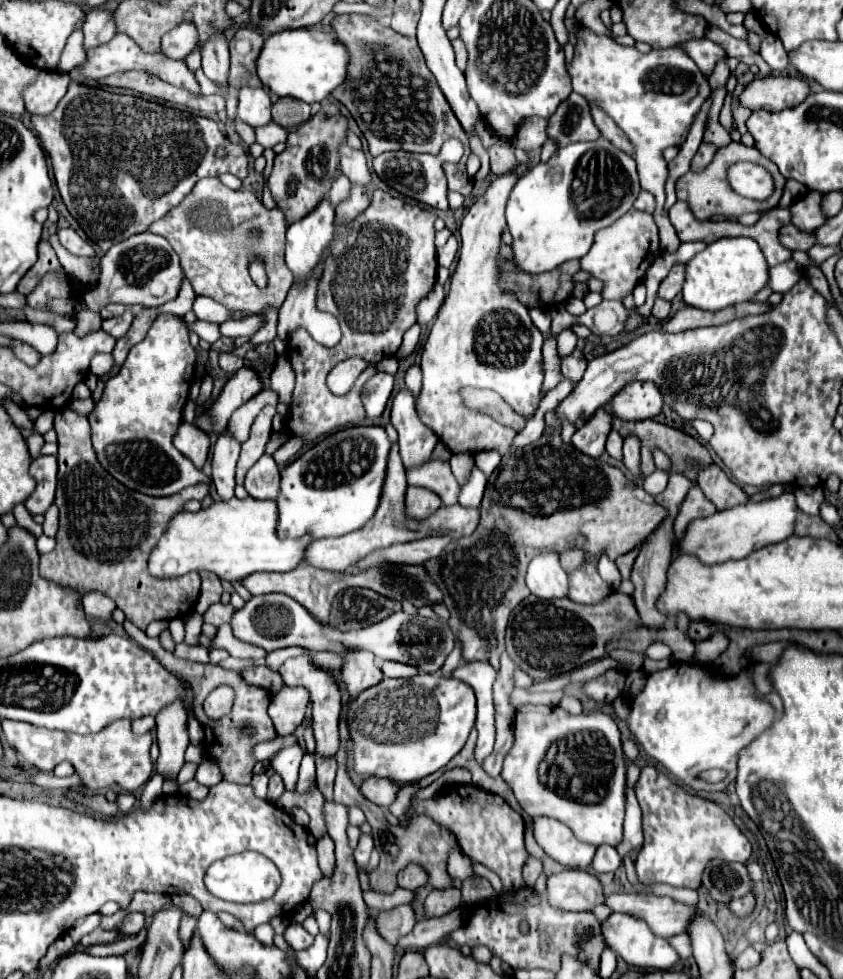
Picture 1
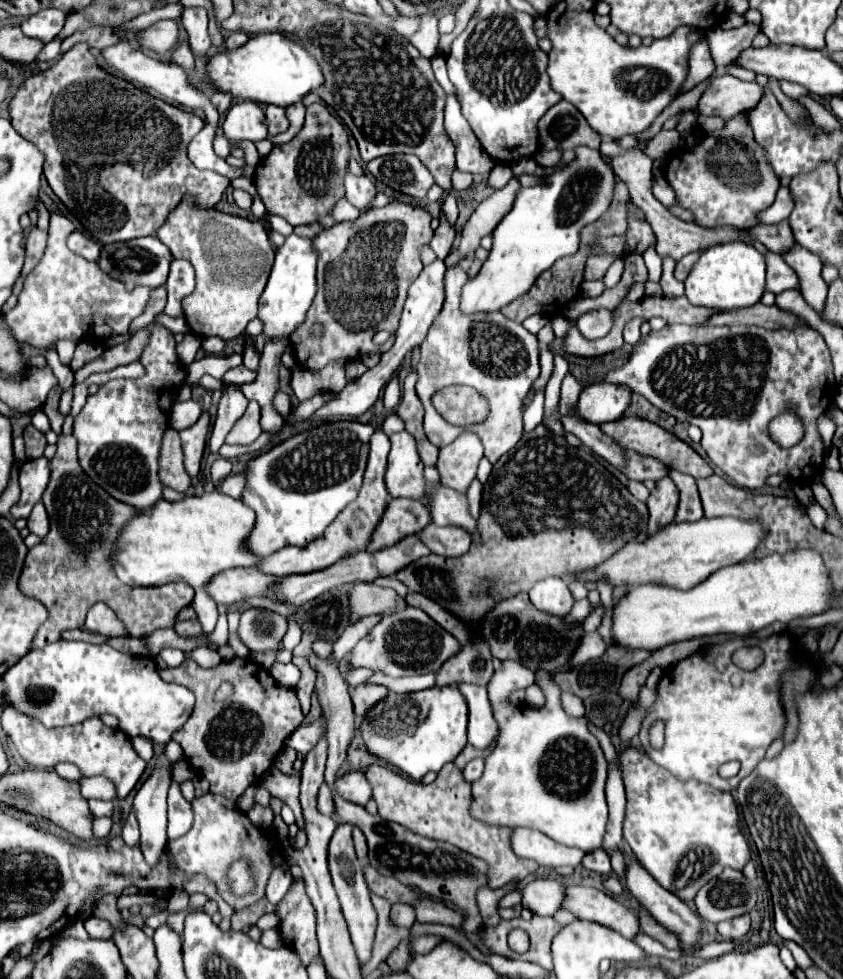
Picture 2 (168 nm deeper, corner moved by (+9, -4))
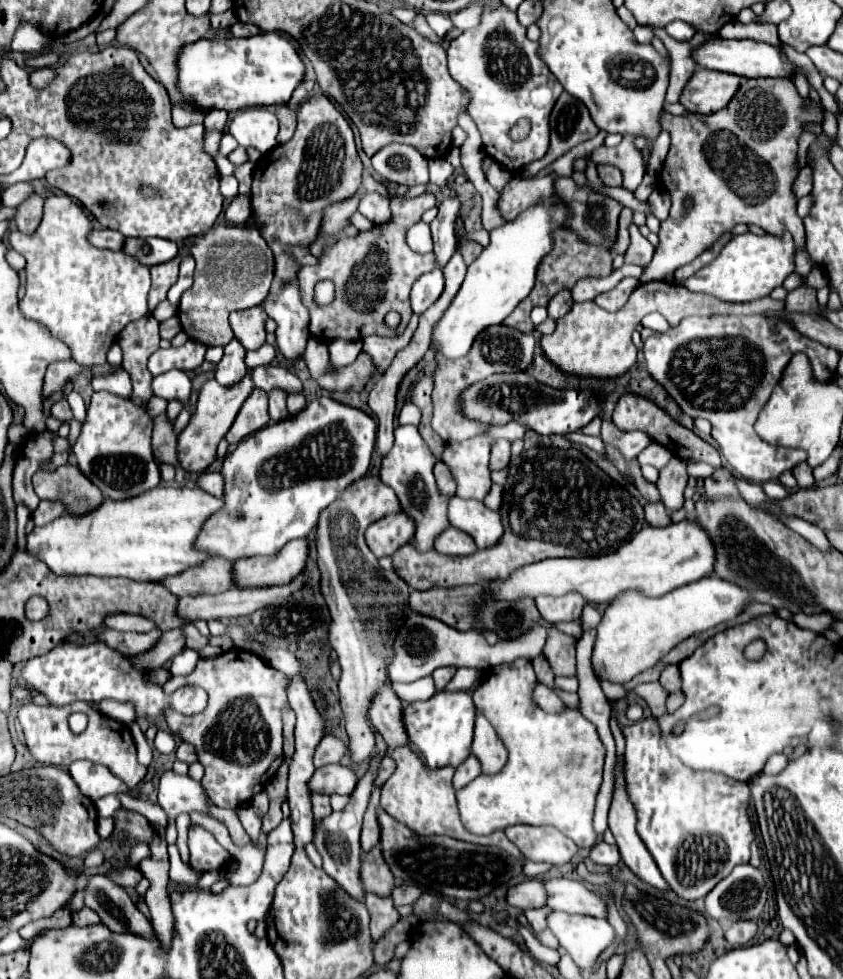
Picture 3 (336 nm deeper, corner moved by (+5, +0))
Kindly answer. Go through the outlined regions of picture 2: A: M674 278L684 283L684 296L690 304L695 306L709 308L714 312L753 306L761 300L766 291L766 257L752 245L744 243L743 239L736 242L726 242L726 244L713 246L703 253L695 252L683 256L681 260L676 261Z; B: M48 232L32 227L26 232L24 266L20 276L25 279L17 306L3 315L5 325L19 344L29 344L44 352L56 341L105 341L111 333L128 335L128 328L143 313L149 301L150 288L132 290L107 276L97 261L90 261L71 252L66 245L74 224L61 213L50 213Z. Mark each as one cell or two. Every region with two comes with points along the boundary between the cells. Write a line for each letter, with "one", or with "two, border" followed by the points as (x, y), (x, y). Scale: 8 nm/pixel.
A: two, border (701, 253), (688, 271), (684, 282)
B: two, border (48, 232), (42, 256), (25, 278)

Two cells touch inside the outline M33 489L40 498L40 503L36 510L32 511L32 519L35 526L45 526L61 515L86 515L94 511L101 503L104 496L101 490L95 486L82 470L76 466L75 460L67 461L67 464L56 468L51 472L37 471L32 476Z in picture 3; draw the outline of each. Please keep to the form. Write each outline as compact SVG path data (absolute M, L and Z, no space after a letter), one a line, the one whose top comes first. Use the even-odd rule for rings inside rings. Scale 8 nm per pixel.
M73 459L51 472L37 471L32 483L40 501L60 501L70 515L86 515L104 500L101 490L84 476Z
M40 501L36 510L32 511L32 519L35 526L45 526L64 514L65 507L60 501Z

